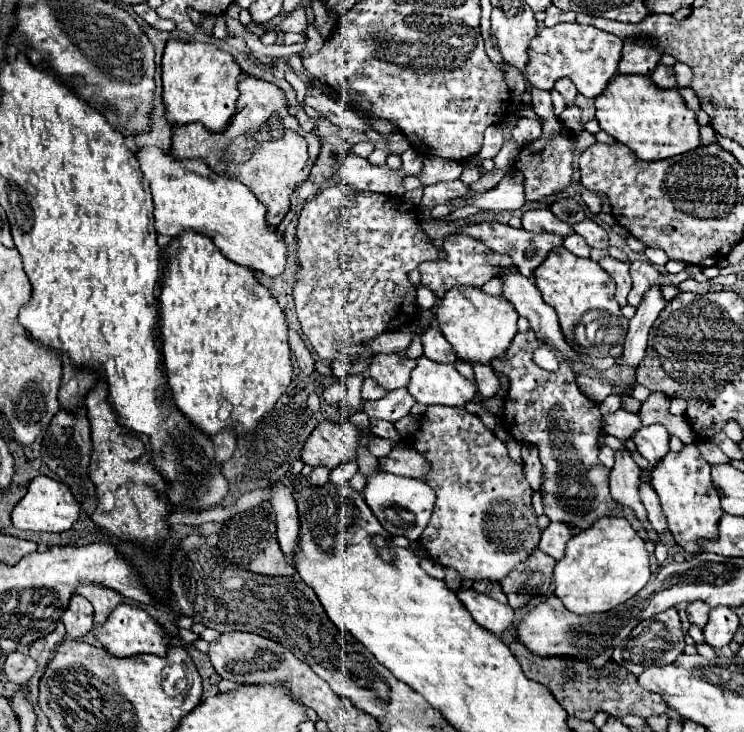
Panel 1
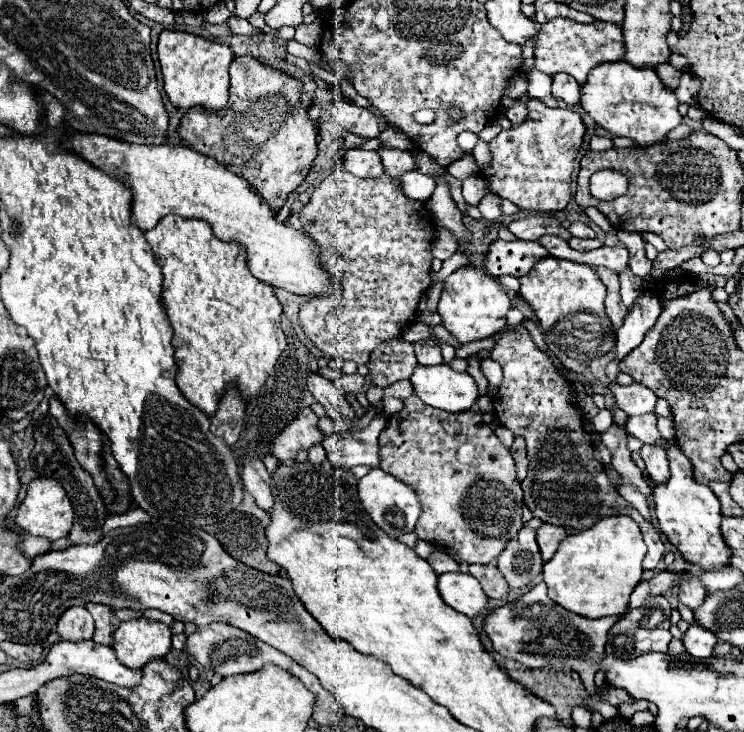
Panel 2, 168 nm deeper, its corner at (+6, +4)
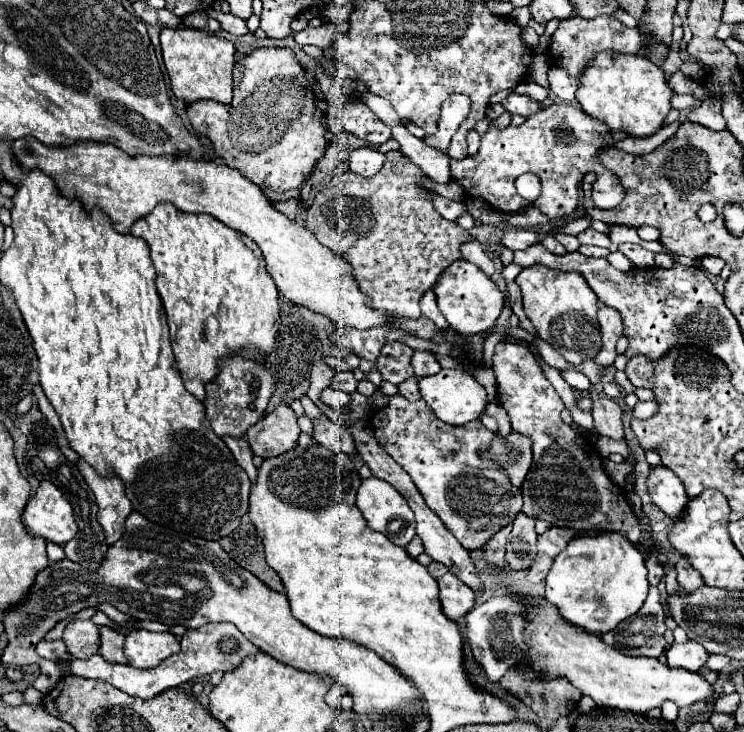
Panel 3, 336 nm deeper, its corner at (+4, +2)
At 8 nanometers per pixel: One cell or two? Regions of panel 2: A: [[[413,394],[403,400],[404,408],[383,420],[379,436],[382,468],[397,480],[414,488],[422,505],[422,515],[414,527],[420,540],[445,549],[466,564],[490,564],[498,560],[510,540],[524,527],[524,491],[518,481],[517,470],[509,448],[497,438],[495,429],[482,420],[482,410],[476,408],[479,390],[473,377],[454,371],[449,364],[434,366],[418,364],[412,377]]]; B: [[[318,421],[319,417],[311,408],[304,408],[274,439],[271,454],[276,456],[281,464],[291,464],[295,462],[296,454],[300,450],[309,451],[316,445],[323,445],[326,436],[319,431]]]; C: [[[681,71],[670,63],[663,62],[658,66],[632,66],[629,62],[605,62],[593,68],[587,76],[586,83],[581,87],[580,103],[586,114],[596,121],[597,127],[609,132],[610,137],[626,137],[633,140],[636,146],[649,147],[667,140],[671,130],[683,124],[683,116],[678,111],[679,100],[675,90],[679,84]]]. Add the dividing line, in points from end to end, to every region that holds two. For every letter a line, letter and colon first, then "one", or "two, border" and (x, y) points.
A: two, border (413, 393), (427, 405), (445, 411), (455, 412), (475, 408)
B: one
C: two, border (654, 67), (653, 69), (657, 77), (672, 91)

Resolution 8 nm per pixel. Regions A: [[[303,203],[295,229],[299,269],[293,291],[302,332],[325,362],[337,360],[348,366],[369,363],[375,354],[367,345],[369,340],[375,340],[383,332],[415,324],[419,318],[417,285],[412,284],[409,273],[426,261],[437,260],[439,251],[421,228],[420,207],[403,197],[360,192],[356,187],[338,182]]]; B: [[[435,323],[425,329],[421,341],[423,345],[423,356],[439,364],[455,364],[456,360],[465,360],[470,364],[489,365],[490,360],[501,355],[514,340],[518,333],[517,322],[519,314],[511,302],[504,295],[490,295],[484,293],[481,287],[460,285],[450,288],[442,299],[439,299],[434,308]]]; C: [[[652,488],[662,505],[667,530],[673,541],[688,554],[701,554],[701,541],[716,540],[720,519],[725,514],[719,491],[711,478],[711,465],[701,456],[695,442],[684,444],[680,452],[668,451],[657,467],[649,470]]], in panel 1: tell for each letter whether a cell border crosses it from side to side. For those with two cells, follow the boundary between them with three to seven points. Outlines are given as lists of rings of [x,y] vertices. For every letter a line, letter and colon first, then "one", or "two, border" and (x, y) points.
A: one
B: two, border (435, 323), (443, 337), (451, 345), (457, 358)
C: one

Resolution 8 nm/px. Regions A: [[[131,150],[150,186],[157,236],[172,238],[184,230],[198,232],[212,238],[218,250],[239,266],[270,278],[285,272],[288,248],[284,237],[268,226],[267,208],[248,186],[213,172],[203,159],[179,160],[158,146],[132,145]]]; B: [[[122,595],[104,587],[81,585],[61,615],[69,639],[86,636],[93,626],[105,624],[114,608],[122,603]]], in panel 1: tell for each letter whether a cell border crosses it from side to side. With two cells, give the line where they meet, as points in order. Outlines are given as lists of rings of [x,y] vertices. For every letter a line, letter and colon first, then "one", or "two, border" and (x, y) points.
A: one
B: two, border (77, 594), (81, 595), (91, 604), (93, 610), (92, 621), (95, 624)

